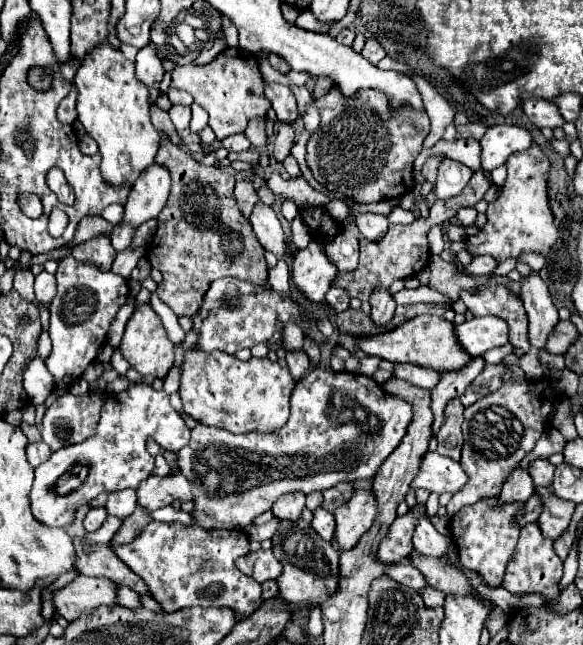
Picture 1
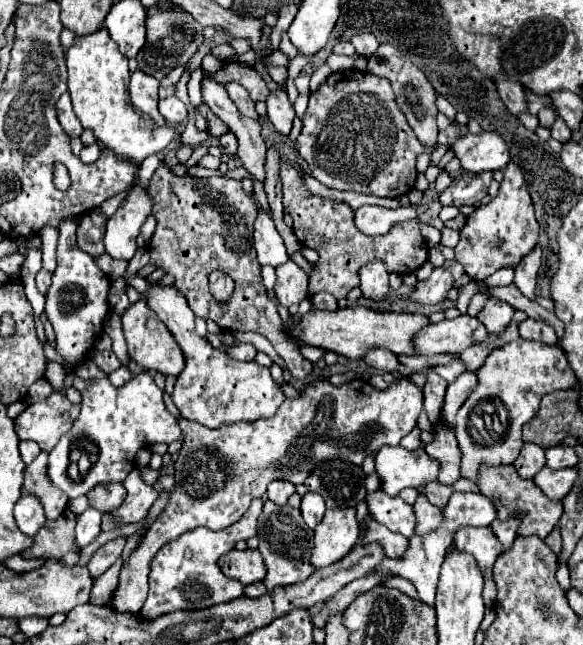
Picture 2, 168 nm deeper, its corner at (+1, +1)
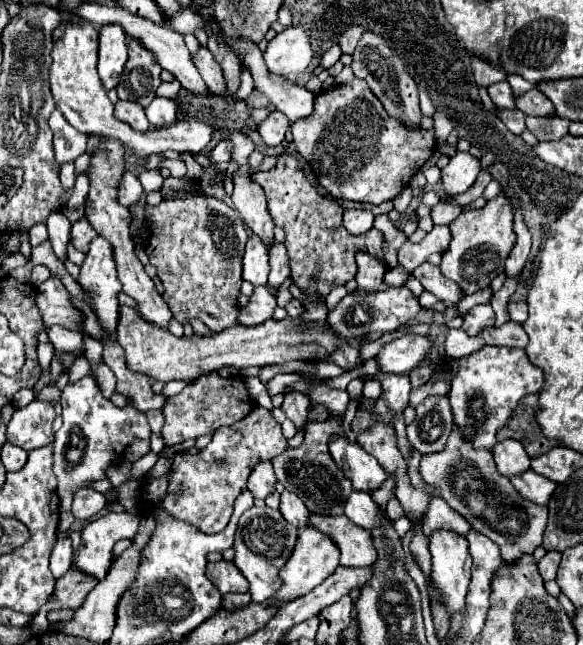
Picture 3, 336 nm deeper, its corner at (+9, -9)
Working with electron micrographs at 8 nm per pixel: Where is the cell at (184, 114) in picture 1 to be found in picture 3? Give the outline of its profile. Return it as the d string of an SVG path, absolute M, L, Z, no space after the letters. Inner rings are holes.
M154 98L150 102L150 106L146 108L146 116L150 120L152 126L162 128L162 126L170 126L172 122L176 122L176 102L170 98Z

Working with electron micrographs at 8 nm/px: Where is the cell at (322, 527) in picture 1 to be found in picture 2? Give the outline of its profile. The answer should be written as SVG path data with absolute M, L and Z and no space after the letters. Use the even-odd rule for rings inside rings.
M306 492L306 494L302 496L300 512L302 512L304 522L306 522L310 528L314 528L314 526L322 520L324 510L326 510L326 508L324 508L324 500L322 500L316 492Z

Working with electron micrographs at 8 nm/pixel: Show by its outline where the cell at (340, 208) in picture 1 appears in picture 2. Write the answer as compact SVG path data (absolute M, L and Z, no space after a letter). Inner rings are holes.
M360 206L354 216L356 228L368 236L382 236L384 232L388 232L388 228L392 228L392 224L396 224L392 212L394 210L380 206Z

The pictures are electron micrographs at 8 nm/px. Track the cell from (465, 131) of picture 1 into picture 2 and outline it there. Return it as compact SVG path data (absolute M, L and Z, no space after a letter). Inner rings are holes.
M450 124L448 128L444 128L444 130L440 130L438 132L438 144L452 144L456 138L458 138L458 132L462 134L462 132L468 132L468 128L462 128L462 126L458 126L458 124Z

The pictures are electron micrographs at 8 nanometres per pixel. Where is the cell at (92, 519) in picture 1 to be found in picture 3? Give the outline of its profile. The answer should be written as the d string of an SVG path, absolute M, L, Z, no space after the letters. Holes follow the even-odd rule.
M60 538L50 556L50 570L54 578L60 578L62 574L68 572L70 566L72 566L72 540Z

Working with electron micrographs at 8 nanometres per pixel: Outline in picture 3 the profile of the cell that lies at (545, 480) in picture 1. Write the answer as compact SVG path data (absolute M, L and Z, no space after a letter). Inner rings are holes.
M516 440L498 442L494 446L492 454L494 454L494 462L498 466L498 472L504 474L506 478L516 476L516 474L524 474L524 470L530 468L530 456L526 454L524 446Z

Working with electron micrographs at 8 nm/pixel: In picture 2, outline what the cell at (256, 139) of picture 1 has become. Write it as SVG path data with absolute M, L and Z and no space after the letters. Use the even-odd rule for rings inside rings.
M228 82L228 84L226 84L226 90L228 90L232 102L238 106L238 110L240 110L244 116L250 116L252 120L260 120L260 116L258 116L256 110L254 110L254 102L252 102L248 90L244 90L238 82Z

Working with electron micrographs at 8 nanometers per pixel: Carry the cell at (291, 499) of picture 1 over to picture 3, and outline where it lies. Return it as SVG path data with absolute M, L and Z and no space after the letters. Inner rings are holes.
M262 462L252 470L248 478L248 490L252 492L254 498L260 498L260 500L264 500L268 494L276 490L276 474L270 462Z

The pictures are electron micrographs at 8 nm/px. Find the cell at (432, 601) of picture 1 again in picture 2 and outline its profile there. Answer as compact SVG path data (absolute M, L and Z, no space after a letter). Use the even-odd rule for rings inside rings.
M391 577L381 583L381 585L396 588L403 593L407 594L411 598L418 599L418 592L414 585L409 581L402 577Z

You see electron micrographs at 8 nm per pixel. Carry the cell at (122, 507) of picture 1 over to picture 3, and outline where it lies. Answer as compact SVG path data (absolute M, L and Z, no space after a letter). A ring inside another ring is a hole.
M82 488L74 494L74 502L72 502L72 514L78 520L90 520L94 516L98 516L104 508L106 508L108 500L104 494L92 490L92 488Z

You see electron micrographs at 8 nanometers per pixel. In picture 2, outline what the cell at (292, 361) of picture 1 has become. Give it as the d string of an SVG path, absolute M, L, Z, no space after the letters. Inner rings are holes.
M160 164L150 180L148 194L152 198L152 214L158 222L148 252L158 268L164 268L176 278L174 286L186 296L192 312L200 318L214 320L222 330L252 330L266 336L284 358L292 376L304 380L314 370L314 364L302 358L294 340L288 340L276 304L266 296L256 250L252 248L252 224L258 206L242 190L242 184L226 178L174 176L170 166ZM212 270L222 270L234 280L234 296L226 302L216 300L208 292L208 274Z

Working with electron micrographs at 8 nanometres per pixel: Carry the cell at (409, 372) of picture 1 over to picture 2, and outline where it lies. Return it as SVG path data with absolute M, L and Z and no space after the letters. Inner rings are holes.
M372 348L372 350L368 350L362 356L362 360L364 360L366 366L376 368L376 370L384 370L384 372L398 372L398 368L400 368L396 354L388 352L384 348Z

